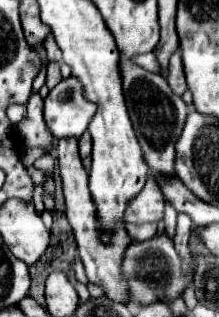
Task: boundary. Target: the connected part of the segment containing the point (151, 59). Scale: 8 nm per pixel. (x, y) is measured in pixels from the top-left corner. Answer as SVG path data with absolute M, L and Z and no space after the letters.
M151 52L151 54L141 54L141 56L135 56L133 58L133 62L135 64L139 64L141 68L145 68L145 70L149 70L149 72L161 72L161 66L157 64L157 58L155 58L155 54Z

